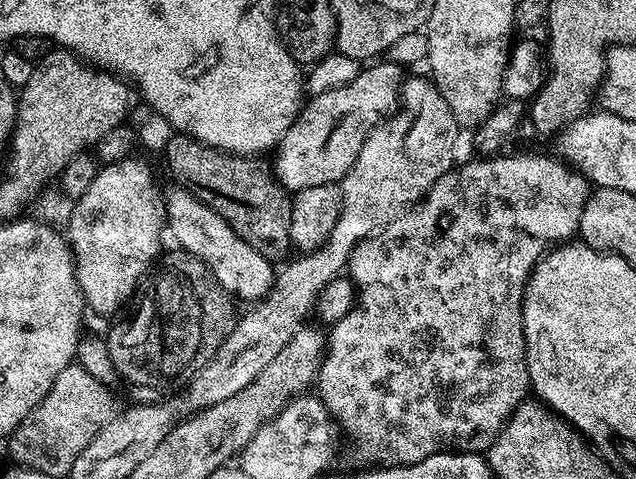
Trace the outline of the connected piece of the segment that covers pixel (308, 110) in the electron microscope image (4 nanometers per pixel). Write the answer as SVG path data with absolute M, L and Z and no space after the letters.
M379 60L368 66L371 66L368 70L367 67L360 69L357 78L350 80L349 84L333 88L332 91L321 92L315 97L308 97L289 132L285 132L273 154L273 172L289 192L342 183L343 177L357 160L357 152L361 152L361 144L365 144L375 127L395 113L405 85L404 67L388 60Z

